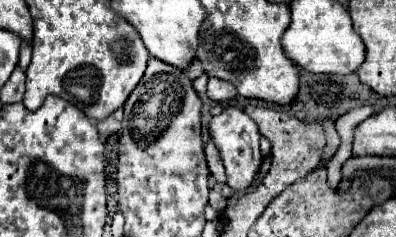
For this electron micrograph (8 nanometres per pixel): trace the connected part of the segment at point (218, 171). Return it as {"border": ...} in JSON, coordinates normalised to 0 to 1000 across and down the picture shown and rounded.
{"border":[[[525,582],[520,591],[520,692],[525,692],[525,717],[530,717],[530,743],[545,759],[545,776],[571,776],[571,734],[566,734],[566,700],[561,700],[561,675],[545,641],[545,616],[535,608],[535,591]]]}

